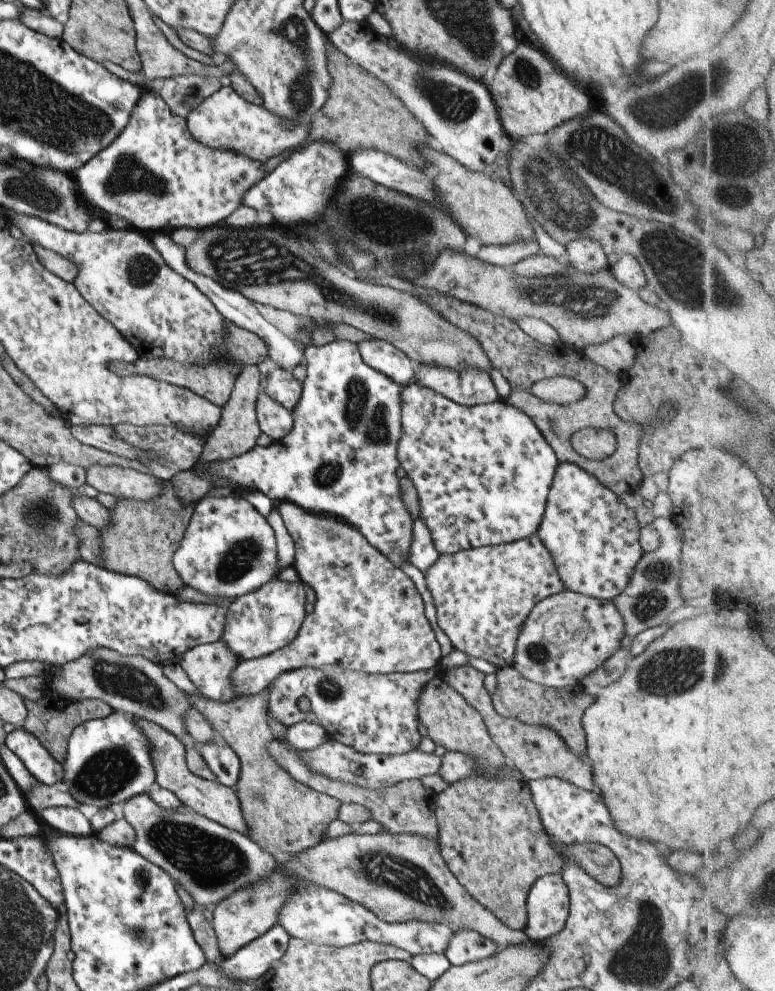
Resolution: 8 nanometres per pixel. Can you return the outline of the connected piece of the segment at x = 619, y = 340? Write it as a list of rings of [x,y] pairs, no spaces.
[[[620,334],[601,344],[587,346],[583,354],[595,365],[620,375],[631,367],[635,360],[635,352],[629,342],[629,337]]]

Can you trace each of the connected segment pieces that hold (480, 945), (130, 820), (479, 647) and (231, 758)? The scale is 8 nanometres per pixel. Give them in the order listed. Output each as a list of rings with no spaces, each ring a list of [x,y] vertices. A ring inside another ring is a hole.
[[[459,930],[449,938],[449,944],[444,952],[445,958],[451,966],[461,966],[497,954],[498,946],[489,938],[477,934],[475,930]]]
[[[147,792],[125,801],[123,820],[135,834],[131,842],[133,852],[164,870],[173,884],[189,894],[195,908],[205,909],[207,905],[221,902],[243,886],[267,880],[269,874],[275,874],[275,870],[281,866],[279,860],[261,850],[259,844],[251,842],[247,836],[220,826],[185,807],[161,809],[149,800]]]
[[[536,534],[516,542],[487,545],[456,554],[439,555],[428,565],[421,565],[425,584],[435,608],[437,625],[457,650],[463,650],[469,657],[485,660],[497,669],[510,667],[517,634],[523,620],[530,614],[533,606],[543,598],[564,590],[551,554],[546,552]]]
[[[219,739],[211,744],[207,742],[196,745],[195,750],[203,758],[207,768],[213,772],[216,783],[229,789],[237,786],[240,763],[231,747]]]

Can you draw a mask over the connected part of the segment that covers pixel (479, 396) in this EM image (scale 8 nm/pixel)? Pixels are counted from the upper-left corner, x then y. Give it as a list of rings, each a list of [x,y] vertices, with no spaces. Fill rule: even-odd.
[[[418,364],[412,381],[461,406],[471,407],[499,400],[493,382],[483,370],[449,370]]]

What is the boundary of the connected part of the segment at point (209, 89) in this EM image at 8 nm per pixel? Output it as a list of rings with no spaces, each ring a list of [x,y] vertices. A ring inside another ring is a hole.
[[[178,75],[165,77],[157,83],[156,91],[171,114],[186,119],[199,102],[214,94],[221,84],[211,76]]]

